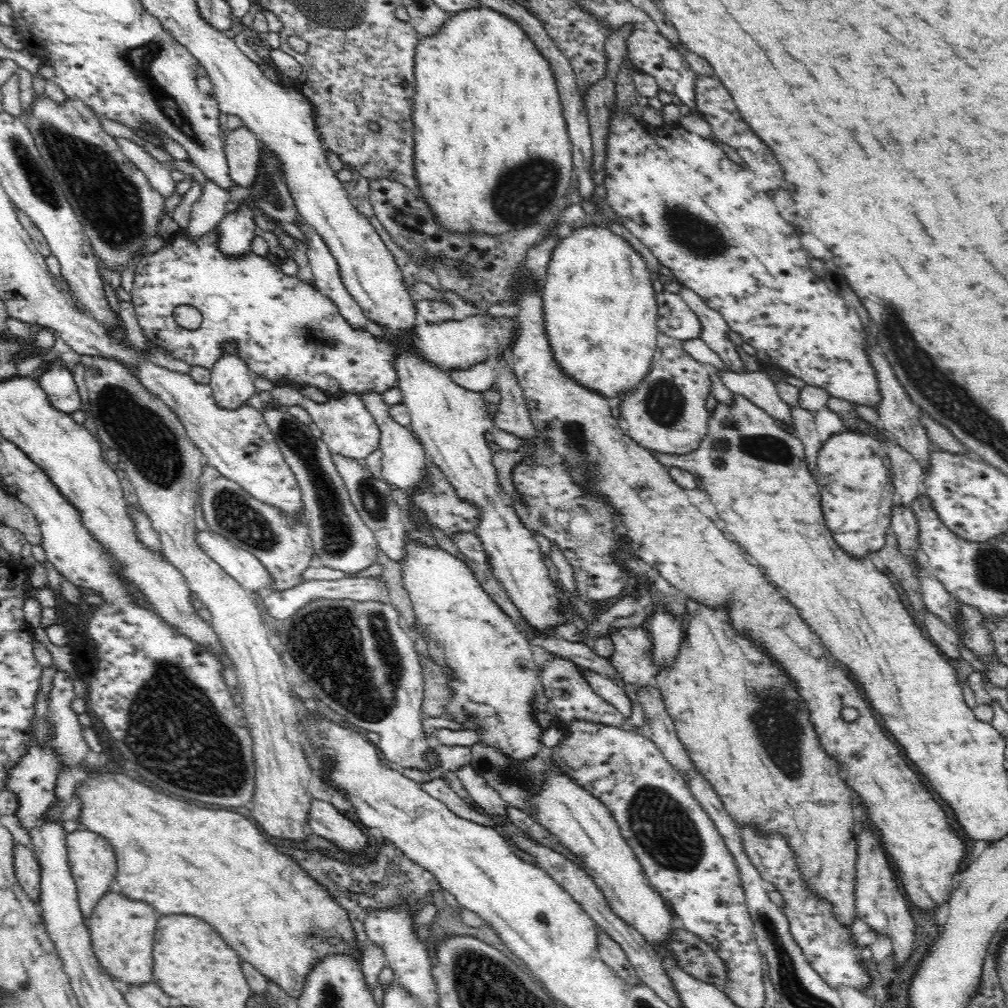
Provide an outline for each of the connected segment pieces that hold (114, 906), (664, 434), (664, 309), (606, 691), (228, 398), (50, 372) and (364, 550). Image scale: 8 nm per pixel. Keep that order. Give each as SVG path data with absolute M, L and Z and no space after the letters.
M110 890L100 897L92 916L85 917L85 922L96 961L110 977L134 985L153 982L152 947L158 917L160 914L149 905L120 893Z
M664 348L660 352L660 359L654 360L642 382L630 392L620 394L618 426L636 445L650 452L666 455L688 453L692 450L692 444L706 434L712 398L712 373L716 373L714 367L704 368L683 348Z
M660 284L654 289L657 300L656 324L659 332L683 341L701 338L700 319L681 296L669 292Z
M584 669L584 679L588 681L592 690L600 695L605 702L612 704L614 709L618 709L626 717L631 714L633 702L621 683L588 669Z
M228 346L226 353L211 368L211 377L207 385L212 389L211 394L213 394L218 406L236 410L239 406L246 404L246 400L257 392L254 383L252 383L255 377L249 368L245 366L245 362L239 357L239 354L237 354L237 348Z
M51 357L50 366L36 378L54 408L71 414L81 410L80 394L74 383L71 369L57 357Z
M266 404L263 417L270 431L274 433L276 445L284 455L284 461L288 463L300 485L303 518L307 520L309 535L319 556L318 565L346 571L348 576L359 576L371 565L381 564L384 558L379 544L359 517L356 507L352 505L328 445L321 438L313 436L306 424L301 424L282 409L281 405Z

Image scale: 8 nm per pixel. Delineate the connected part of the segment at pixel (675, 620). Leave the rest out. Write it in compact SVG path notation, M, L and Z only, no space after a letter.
M657 610L648 618L645 613L634 617L633 627L645 628L651 636L653 647L651 648L651 657L655 664L660 668L670 665L673 657L677 655L681 645L681 616L670 613L670 611Z

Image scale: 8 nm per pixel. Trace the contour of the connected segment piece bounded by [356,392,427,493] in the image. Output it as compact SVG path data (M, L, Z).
M380 392L356 393L367 409L372 413L378 429L380 429L380 444L378 450L382 452L381 478L388 484L396 486L402 492L411 493L425 486L427 461L424 457L424 450L416 438L412 436L407 427L397 424L388 413L388 405L381 399Z

